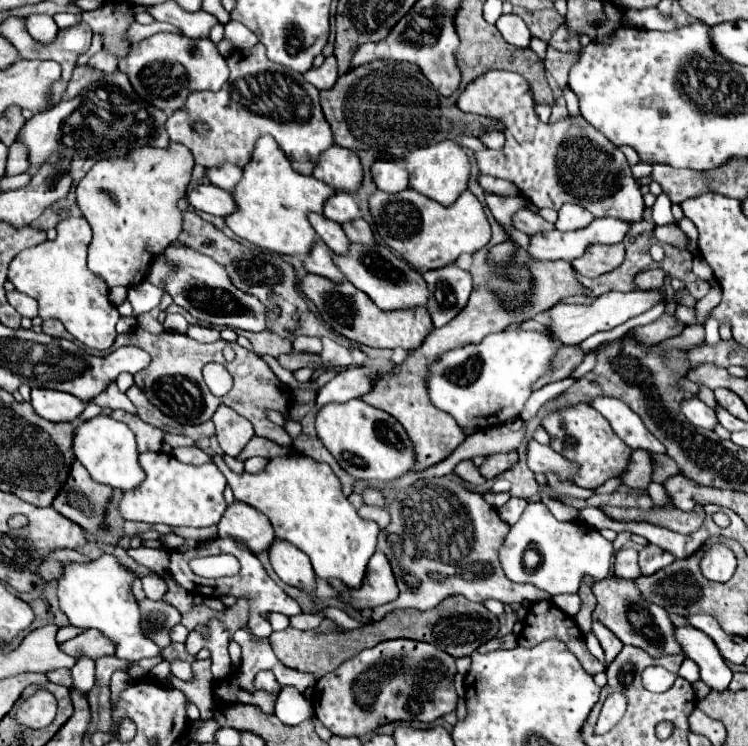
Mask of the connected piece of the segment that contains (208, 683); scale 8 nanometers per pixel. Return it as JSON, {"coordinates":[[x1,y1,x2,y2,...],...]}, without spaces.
{"coordinates":[[210,659,206,661,194,661,192,663,192,681,182,681,174,675,168,677,168,681,180,689,188,701,192,701,198,709,202,719,210,719,214,715,214,701,212,701,212,673,210,673]]}

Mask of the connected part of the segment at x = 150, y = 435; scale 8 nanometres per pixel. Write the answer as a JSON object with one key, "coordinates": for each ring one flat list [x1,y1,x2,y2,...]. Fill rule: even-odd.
{"coordinates":[[112,411,110,417,114,417,116,421,126,423,126,425,134,431,140,453,144,453,144,451,160,451,160,445,162,445,164,437,166,437,166,431,148,425,148,423,144,423,140,417,130,415,130,413,126,413,126,411]]}

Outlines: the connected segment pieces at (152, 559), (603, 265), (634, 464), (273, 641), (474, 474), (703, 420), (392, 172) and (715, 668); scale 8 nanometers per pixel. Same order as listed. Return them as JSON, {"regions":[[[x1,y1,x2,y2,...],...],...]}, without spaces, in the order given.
{"regions":[[[138,547,138,549,128,549,128,555,156,571,158,575,168,573,168,551,166,549,148,549,148,547]],[[592,243,592,247,586,249,586,253,582,257,572,261,572,267,580,275,598,277,598,275,614,271,622,261,624,261,624,245,622,243,614,243,614,245]],[[644,449,632,451,632,455,630,455,630,467,626,467,626,471,618,479,624,485,632,487,632,489,646,489,648,483,652,481,650,453,644,451]],[[454,595,430,611,414,611,414,609,392,611,378,623,372,621,372,623,364,625,362,629,354,629,354,631,346,631,346,633,334,631,328,635,318,635,316,631,298,631,294,627,288,627,286,631,274,631,270,635,270,645,276,653,276,657,284,665,314,673,317,682,318,679,322,679,324,673,334,671,346,659,358,655,360,651,364,651,368,647,388,641,388,639,406,637,406,639,426,641,426,643,432,643,434,647,446,651,452,657,466,657,466,655,472,655,482,643,494,639,496,633,498,633,496,615,492,615,482,603,472,603,460,595]],[[460,461,454,471,456,471,464,481,470,481,470,483,474,483,474,485,486,483,486,479,482,479,478,467,476,467,472,461]],[[692,397,692,399,684,399,682,405,680,405,684,417,696,425,696,427,704,427,704,429,712,429,718,419,716,419,716,413,706,405,702,403,698,397]],[[376,159,370,171,372,171,372,179,376,187,386,193,398,193,408,187,408,173,400,163]],[[674,625,674,637,684,655,700,667,700,677,714,691,726,691,732,681,732,671,718,653,716,643,692,625]]]}

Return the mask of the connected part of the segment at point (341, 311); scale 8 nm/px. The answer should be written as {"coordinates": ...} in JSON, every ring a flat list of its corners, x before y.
{"coordinates":[[308,273,300,281,302,293,316,305,316,309,324,315,322,319,346,339,352,339,356,343,368,345,368,347,386,347,386,349,418,349,426,335,432,331,432,319,426,311,426,307,414,307,406,311,382,311,376,307,376,303,364,293,358,291,350,281,334,283,326,277]]}

